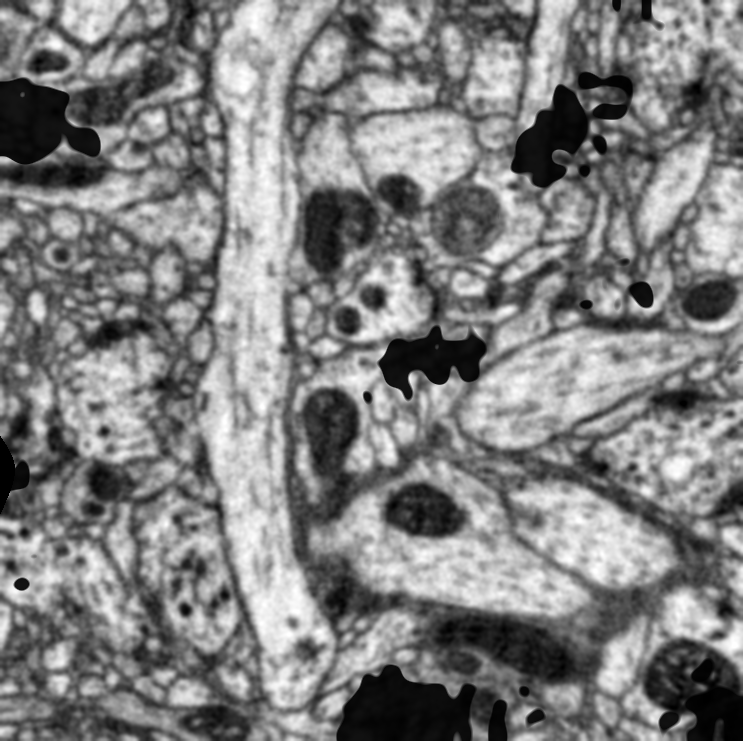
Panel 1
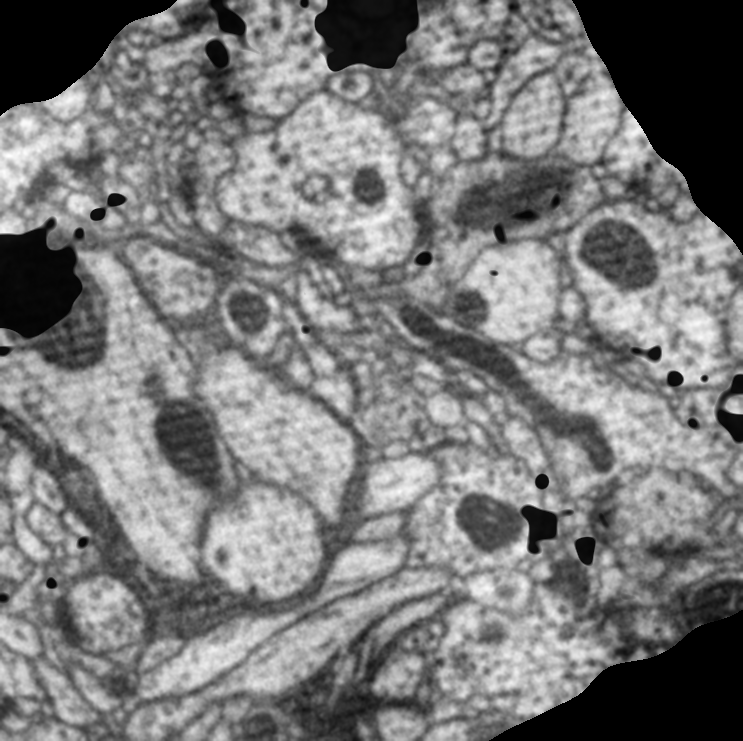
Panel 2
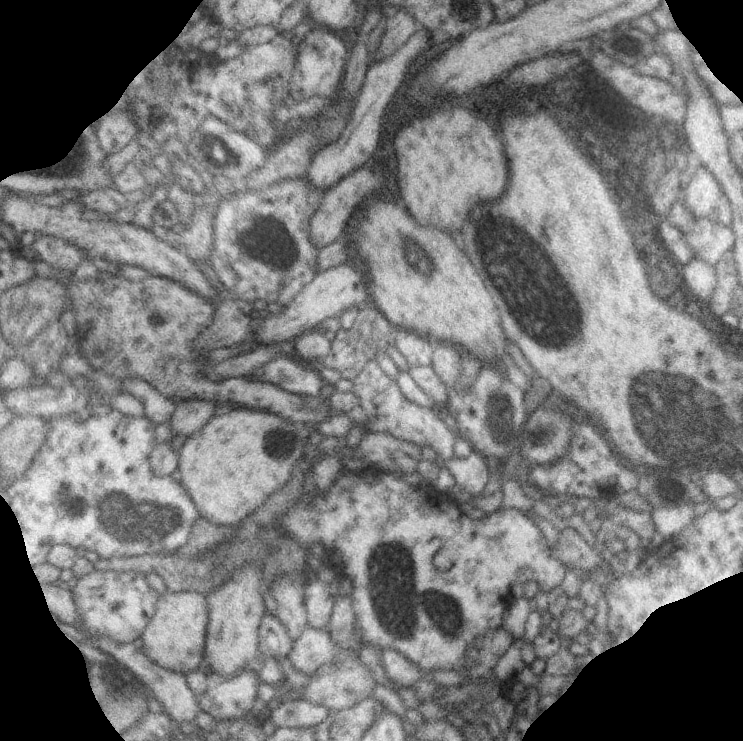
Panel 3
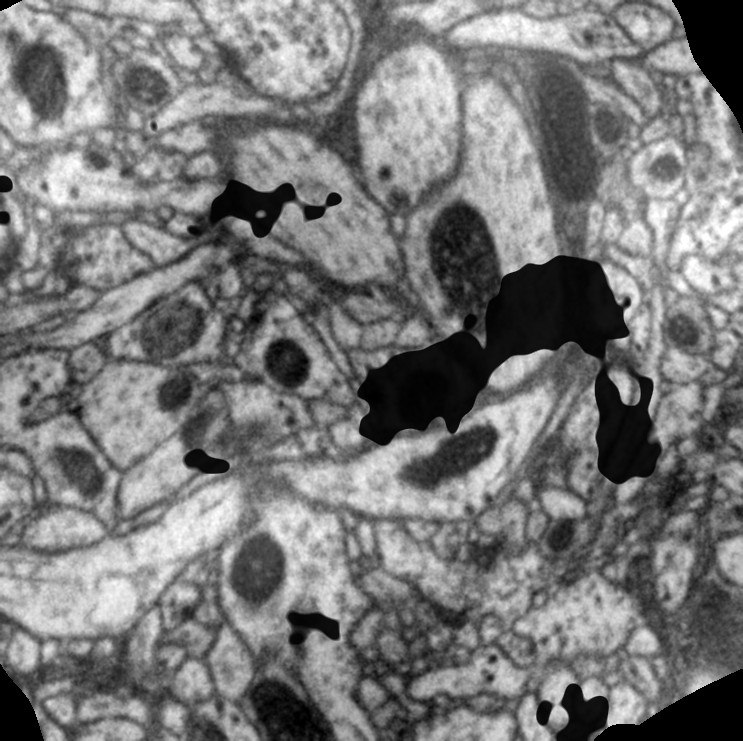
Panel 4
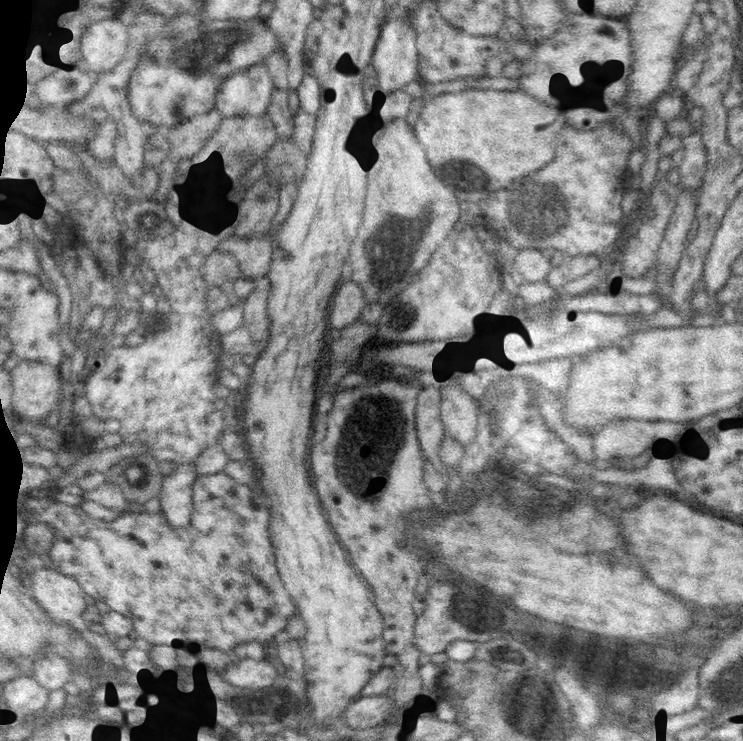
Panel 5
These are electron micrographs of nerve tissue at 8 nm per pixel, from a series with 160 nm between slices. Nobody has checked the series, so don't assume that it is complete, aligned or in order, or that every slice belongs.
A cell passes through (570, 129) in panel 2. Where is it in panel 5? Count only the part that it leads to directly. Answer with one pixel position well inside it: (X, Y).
(394, 60)

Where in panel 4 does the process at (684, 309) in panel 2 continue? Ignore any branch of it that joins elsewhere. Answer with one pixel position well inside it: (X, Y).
(74, 472)

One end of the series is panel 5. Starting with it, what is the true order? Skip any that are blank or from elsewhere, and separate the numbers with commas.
5, 1, 4, 3, 2

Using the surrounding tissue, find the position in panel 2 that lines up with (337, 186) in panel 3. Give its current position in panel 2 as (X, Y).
(407, 570)

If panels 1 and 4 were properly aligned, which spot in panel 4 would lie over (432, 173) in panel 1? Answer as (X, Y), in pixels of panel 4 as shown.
(141, 382)

